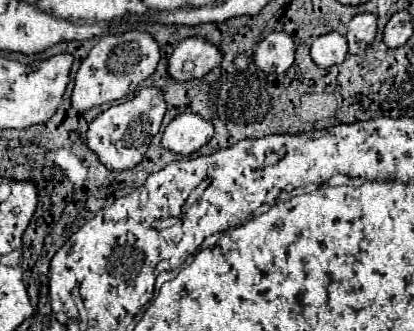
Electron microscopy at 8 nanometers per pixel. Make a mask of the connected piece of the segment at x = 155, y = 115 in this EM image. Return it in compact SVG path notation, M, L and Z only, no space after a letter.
M144 86L140 92L126 102L112 104L104 110L88 128L88 146L98 154L100 162L110 170L126 170L136 166L148 150L154 134L160 130L166 114L164 92L156 86Z

